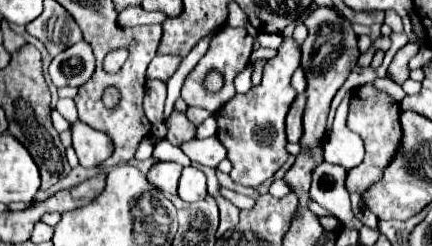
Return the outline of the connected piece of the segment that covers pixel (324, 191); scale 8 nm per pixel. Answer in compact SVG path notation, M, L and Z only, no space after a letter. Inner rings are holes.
M329 162L319 164L319 168L313 172L311 198L327 208L333 216L337 216L343 228L359 230L363 224L351 212L351 202L343 184L343 176L345 172L339 166Z

